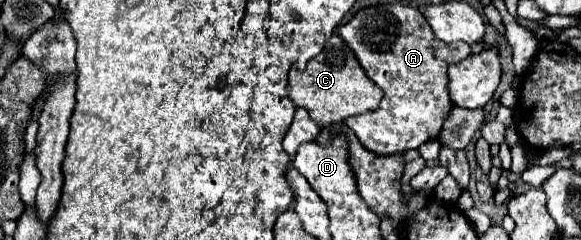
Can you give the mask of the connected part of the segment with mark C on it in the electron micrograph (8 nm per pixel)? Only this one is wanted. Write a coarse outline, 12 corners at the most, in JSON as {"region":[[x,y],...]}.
{"region":[[337,32],[289,98],[317,124],[371,112],[383,92]]}

